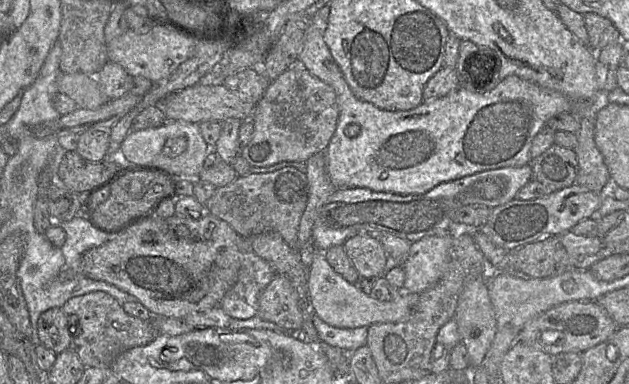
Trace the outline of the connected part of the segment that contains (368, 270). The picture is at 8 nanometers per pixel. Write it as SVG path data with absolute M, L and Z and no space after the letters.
M355 235L347 239L343 247L360 278L374 278L381 275L388 255L378 240Z

